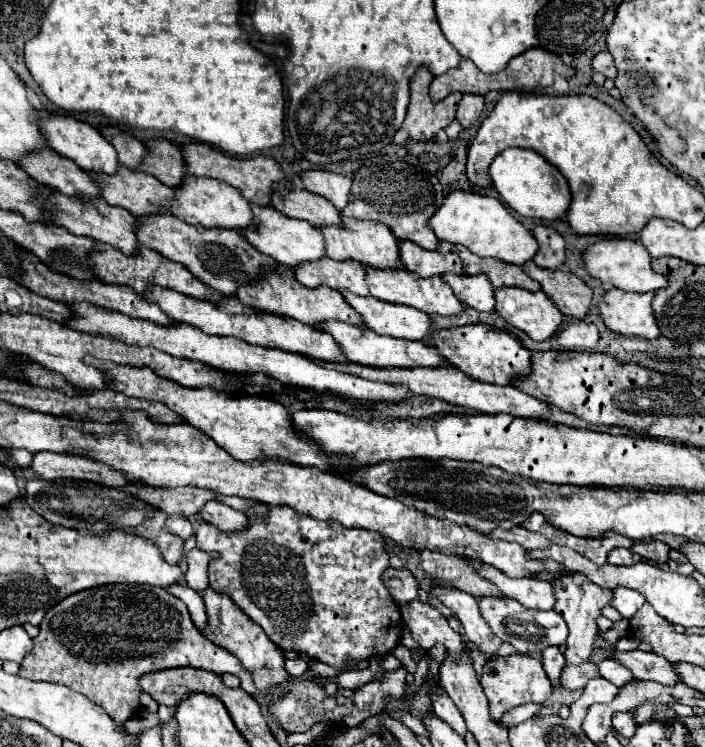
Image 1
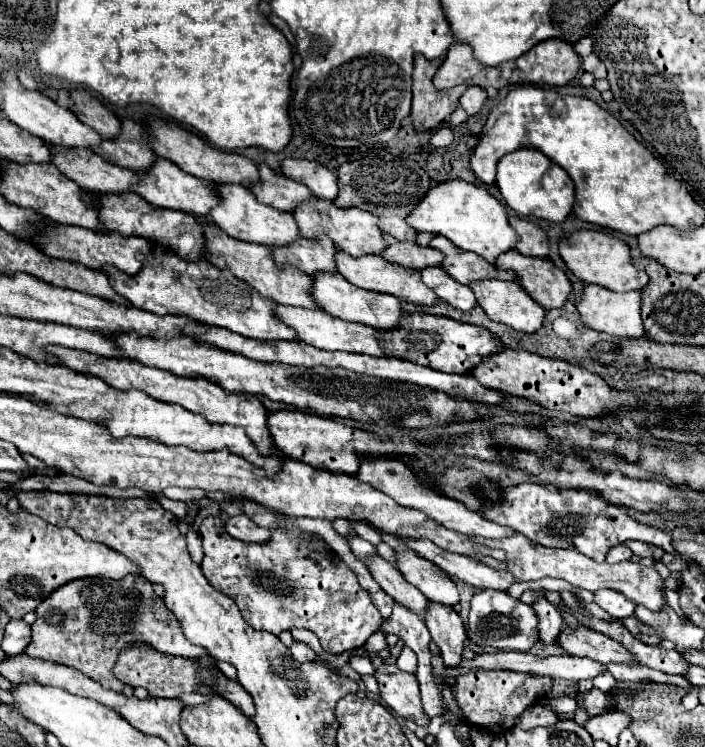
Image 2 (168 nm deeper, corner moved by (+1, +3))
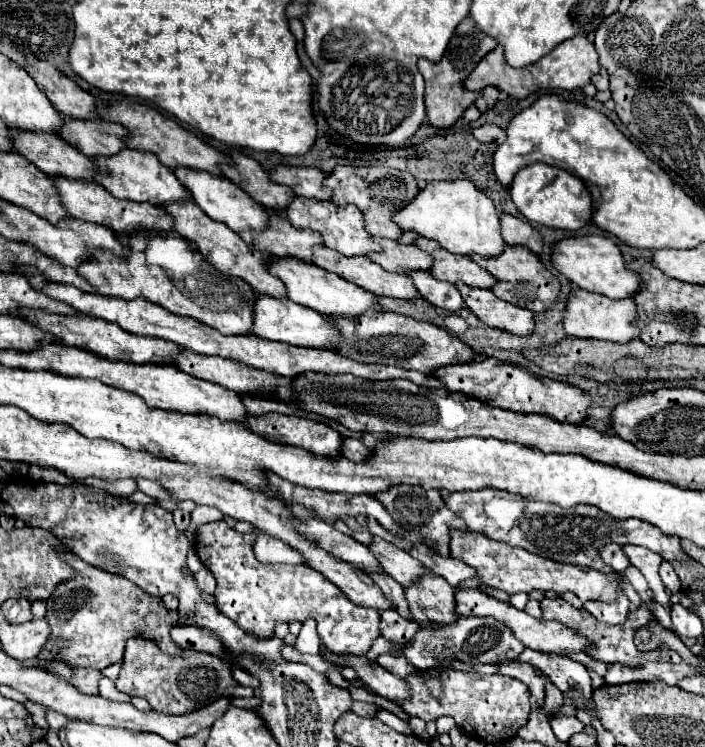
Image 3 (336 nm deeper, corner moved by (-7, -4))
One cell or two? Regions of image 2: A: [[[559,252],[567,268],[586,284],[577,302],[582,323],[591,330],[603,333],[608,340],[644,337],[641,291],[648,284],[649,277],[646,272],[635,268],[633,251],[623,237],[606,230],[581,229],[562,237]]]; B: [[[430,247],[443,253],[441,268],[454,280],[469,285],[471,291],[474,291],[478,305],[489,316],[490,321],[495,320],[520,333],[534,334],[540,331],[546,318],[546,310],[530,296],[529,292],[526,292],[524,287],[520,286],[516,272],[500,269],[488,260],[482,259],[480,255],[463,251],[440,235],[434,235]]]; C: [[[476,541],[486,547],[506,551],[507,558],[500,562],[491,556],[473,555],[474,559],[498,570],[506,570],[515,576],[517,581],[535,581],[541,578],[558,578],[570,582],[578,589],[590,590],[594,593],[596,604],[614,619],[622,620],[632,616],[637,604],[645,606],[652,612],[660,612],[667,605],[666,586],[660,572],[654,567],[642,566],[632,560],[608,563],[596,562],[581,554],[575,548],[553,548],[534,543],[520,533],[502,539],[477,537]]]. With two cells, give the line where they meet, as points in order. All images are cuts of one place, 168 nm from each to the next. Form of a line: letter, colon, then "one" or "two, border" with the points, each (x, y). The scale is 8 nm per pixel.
A: two, border (586, 284), (601, 285), (619, 292), (640, 291)
B: two, border (516, 281), (496, 278), (480, 279), (473, 281), (469, 285)
C: two, border (594, 593), (601, 588), (613, 588), (628, 596), (636, 604)

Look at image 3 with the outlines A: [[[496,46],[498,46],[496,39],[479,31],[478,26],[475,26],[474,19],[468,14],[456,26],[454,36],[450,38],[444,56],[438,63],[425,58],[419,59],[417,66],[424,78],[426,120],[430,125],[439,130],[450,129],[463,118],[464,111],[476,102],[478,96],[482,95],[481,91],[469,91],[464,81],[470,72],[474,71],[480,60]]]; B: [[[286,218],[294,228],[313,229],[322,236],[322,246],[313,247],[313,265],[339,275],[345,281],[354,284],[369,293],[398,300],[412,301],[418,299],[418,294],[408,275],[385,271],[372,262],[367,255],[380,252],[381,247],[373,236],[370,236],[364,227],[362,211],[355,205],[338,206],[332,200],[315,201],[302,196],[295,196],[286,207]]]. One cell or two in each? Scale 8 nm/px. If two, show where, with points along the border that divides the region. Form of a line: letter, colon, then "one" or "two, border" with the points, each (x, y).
A: one
B: two, border (323, 243), (328, 248), (338, 250), (346, 256), (356, 254), (366, 256)

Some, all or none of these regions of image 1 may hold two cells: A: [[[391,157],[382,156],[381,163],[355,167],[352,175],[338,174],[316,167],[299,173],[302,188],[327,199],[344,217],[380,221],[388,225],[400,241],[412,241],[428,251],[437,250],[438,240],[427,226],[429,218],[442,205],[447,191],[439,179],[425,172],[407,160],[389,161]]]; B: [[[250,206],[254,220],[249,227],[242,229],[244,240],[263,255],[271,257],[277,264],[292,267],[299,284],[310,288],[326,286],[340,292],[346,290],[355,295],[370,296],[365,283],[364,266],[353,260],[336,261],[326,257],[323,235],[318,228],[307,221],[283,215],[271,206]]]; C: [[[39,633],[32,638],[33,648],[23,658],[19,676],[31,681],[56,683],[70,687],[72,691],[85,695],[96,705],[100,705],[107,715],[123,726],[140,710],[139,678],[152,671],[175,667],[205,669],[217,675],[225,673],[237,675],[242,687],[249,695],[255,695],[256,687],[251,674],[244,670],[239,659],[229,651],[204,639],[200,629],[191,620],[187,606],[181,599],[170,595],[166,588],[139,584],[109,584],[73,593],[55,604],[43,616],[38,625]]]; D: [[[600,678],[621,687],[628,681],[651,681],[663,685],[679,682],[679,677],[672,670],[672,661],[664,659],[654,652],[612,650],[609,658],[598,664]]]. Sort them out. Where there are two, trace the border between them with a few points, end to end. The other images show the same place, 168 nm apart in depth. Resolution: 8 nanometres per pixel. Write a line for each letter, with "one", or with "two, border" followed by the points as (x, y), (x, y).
A: two, border (351, 175), (348, 201), (340, 212)
B: two, border (325, 256), (315, 260), (300, 262), (293, 268)
C: one
D: two, border (609, 658), (620, 662), (634, 679)

